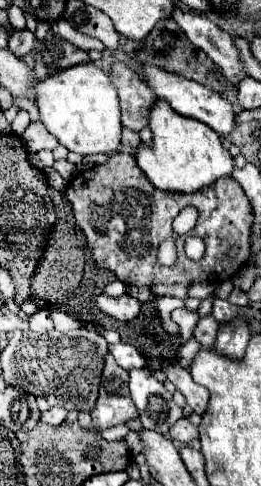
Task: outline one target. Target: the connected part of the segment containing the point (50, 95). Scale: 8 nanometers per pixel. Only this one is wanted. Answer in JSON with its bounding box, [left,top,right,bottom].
[34,63,122,155]

